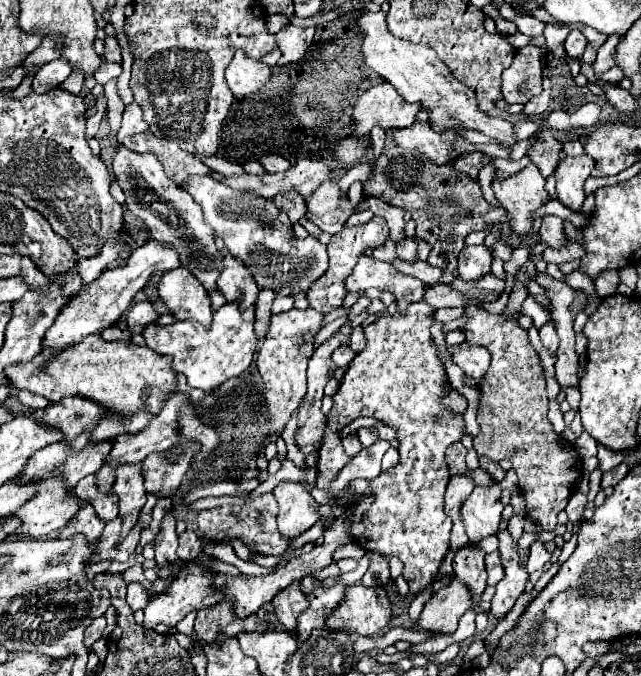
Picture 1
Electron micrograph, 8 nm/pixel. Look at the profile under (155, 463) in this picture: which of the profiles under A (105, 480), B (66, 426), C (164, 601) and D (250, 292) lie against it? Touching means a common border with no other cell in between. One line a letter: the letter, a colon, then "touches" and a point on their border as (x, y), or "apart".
A: apart
B: apart
C: apart
D: apart

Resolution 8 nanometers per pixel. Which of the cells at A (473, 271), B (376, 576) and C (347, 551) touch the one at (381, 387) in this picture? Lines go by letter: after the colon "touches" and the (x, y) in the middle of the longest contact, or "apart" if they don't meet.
A: apart
B: touches (378, 553)
C: touches (359, 545)

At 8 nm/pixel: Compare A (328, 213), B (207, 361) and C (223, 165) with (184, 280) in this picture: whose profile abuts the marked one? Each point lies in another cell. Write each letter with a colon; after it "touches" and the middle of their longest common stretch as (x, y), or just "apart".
A: apart
B: touches (199, 323)
C: apart

